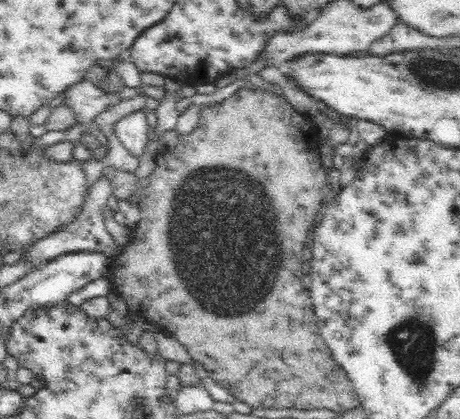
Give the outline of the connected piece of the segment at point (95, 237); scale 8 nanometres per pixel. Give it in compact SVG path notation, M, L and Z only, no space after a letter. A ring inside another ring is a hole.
M100 177L89 189L87 199L83 202L82 208L75 214L74 218L64 226L60 226L46 236L38 239L30 250L22 258L33 258L42 264L53 261L66 253L95 252L100 253L104 246L113 244L113 238L106 231L102 211L106 208L106 200L112 194L110 182L105 177Z

